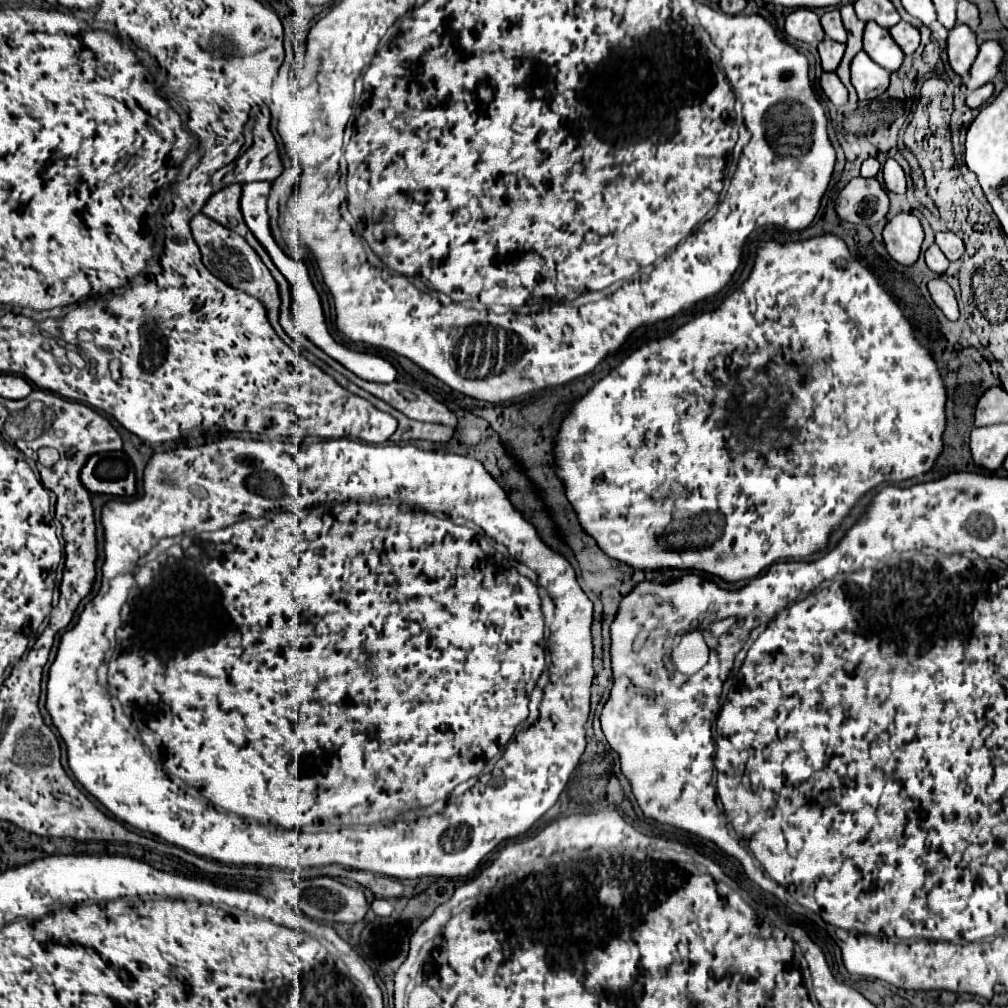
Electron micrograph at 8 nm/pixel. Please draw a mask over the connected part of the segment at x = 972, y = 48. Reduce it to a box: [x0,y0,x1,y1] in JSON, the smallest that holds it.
[947,24,977,76]

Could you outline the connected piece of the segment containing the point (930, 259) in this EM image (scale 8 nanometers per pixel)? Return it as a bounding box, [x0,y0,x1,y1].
[925,244,949,274]

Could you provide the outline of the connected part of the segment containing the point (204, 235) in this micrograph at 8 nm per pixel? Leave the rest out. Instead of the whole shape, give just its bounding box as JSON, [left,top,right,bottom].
[191,214,285,340]

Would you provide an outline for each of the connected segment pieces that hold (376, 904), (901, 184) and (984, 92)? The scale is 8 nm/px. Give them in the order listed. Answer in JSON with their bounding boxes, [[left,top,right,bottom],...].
[[371,898,393,916],[883,158,907,194],[967,82,993,108]]

